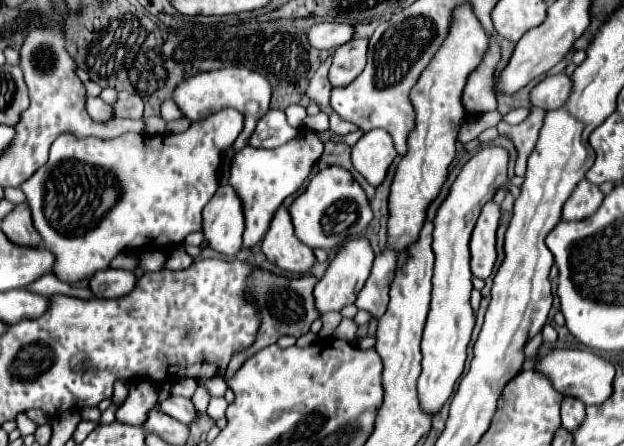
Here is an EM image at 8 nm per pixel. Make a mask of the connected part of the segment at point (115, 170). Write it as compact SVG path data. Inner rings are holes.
M225 108L201 122L193 122L183 134L137 134L127 132L117 138L97 138L61 134L53 146L47 164L43 164L21 190L33 214L45 248L57 254L55 276L63 282L83 280L97 270L109 268L111 260L125 250L169 250L179 246L187 234L201 230L201 210L219 188L219 166L223 152L243 130L245 116L239 110Z

